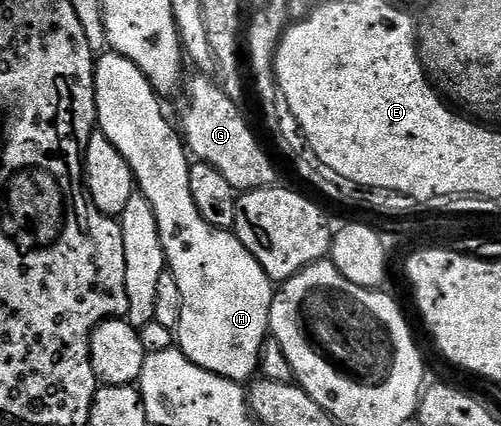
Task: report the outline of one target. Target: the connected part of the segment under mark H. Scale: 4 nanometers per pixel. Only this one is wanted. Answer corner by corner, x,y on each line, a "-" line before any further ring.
112,51
102,52
95,64
94,89
99,131
113,144
115,151
127,159
127,167
131,167
136,188
147,199
147,203
151,203
151,211
155,211
155,223
159,223
159,239
163,239
168,272
175,275
175,283
179,283
179,292
183,295
183,311
175,330
176,348
187,355
191,363
213,374
232,381
248,382
258,372
265,338
270,336
269,312
275,292
274,282
269,280
251,251
243,247
236,232
211,227
207,219
199,215
199,207
195,207
195,199
191,199
190,154
180,132
174,126
173,129
169,126
161,110
162,98
151,87
147,75
143,75
143,71
139,71
131,59

